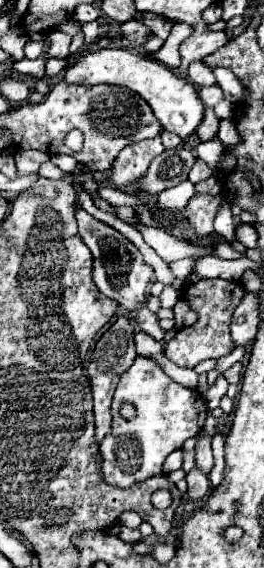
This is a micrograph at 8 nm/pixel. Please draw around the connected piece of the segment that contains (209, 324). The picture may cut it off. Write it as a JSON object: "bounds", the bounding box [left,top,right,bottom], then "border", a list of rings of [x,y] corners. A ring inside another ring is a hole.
{"bounds":[165,278,245,369],"border":[[[203,278],[197,282],[189,282],[183,288],[183,300],[189,304],[189,308],[193,308],[199,314],[199,318],[195,324],[177,330],[175,338],[165,346],[165,356],[177,366],[190,369],[207,358],[215,360],[219,356],[227,356],[233,350],[233,342],[215,342],[215,338],[217,334],[227,334],[227,324],[223,318],[231,318],[231,310],[239,306],[243,296],[245,296],[245,290],[241,282],[235,282],[235,280]]]}

